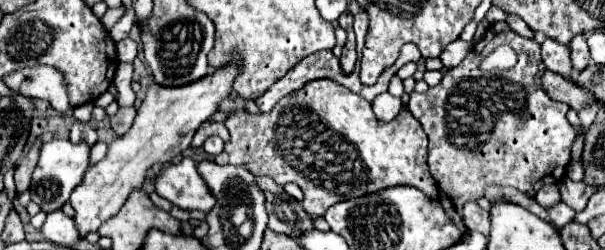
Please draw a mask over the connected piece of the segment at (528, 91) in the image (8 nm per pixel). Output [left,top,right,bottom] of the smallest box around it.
[408,22,576,232]

